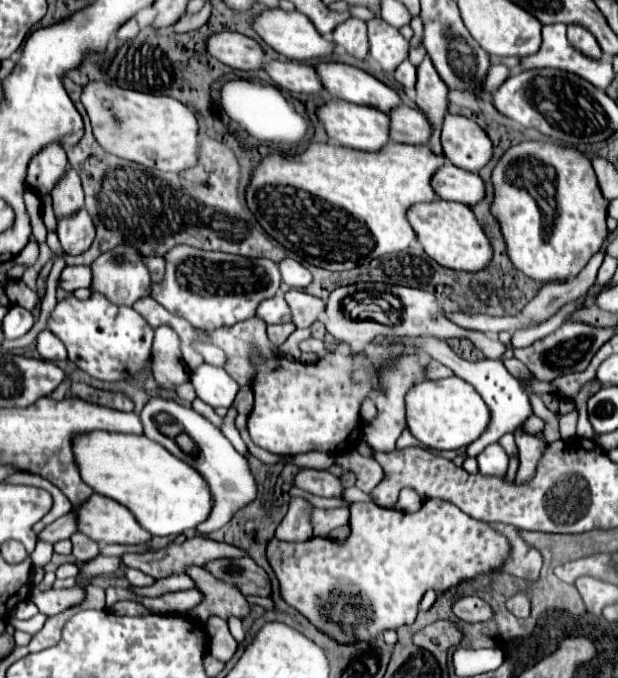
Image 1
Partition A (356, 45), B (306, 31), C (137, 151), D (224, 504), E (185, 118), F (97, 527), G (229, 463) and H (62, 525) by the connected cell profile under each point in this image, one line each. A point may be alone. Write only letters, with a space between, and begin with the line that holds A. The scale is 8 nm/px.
A
B
C E
D G
F
H

